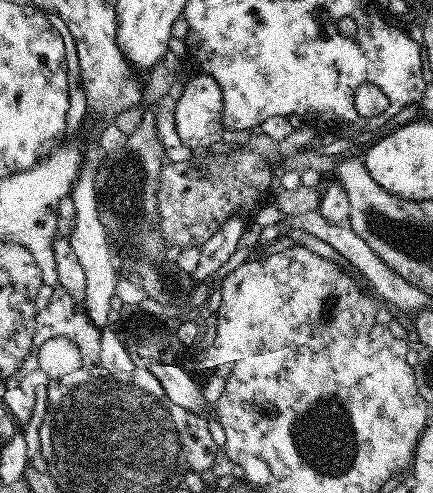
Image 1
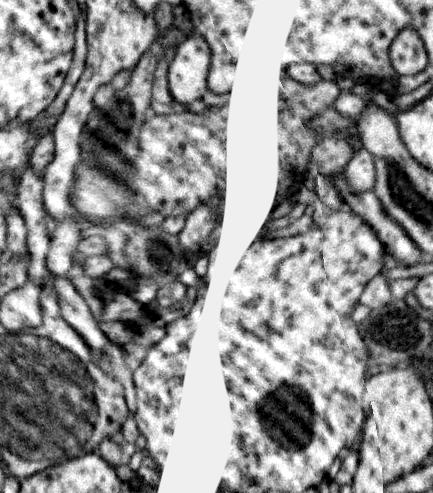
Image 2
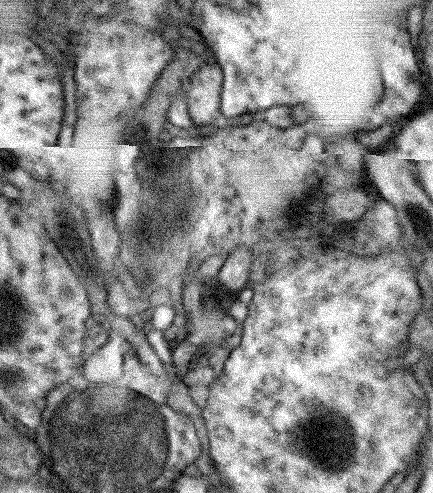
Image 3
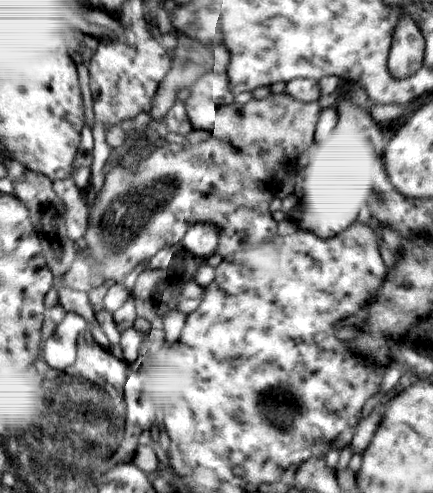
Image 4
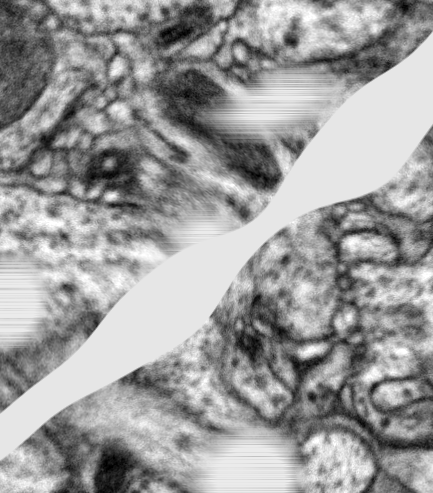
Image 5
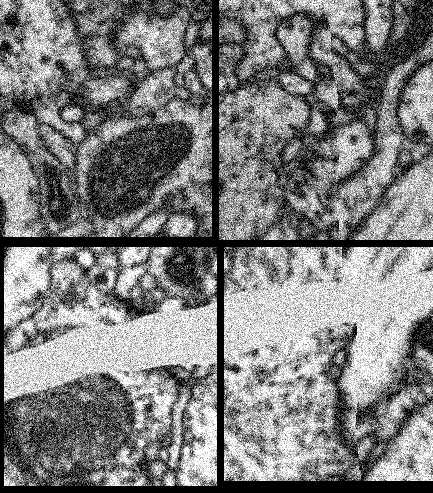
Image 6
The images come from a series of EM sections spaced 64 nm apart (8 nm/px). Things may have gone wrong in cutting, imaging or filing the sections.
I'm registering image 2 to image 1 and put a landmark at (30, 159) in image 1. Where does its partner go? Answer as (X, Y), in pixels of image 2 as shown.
(23, 105)

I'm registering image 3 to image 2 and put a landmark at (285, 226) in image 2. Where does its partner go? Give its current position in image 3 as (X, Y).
(292, 247)

